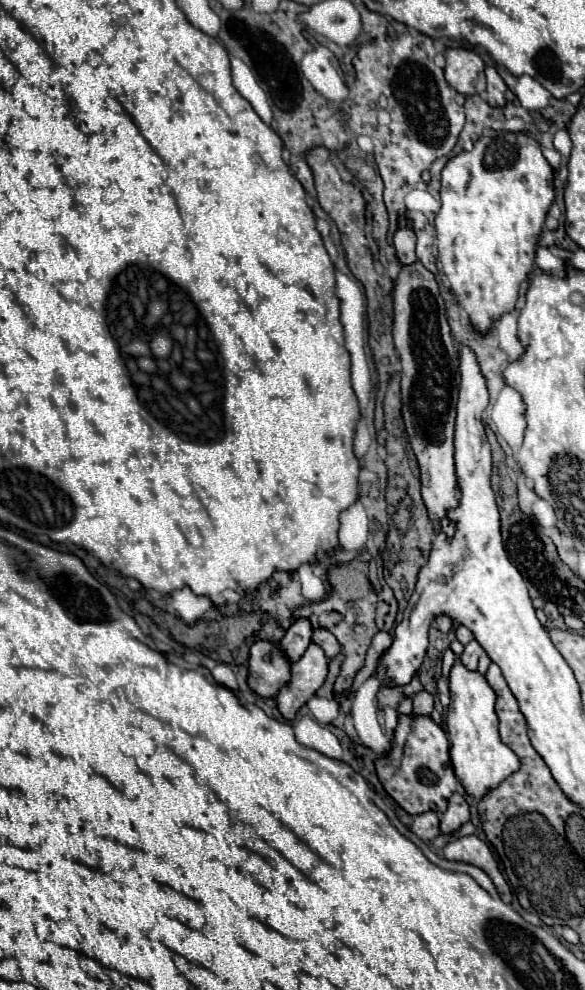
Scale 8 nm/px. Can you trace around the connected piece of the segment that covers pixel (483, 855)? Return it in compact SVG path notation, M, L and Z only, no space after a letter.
M477 835L459 837L451 843L447 843L443 847L443 853L445 853L445 859L449 859L449 861L463 861L463 863L469 863L469 865L475 865L475 867L483 869L491 877L491 881L495 883L495 887L497 887L499 895L503 897L503 901L511 903L511 889L505 883L503 875L501 875L501 871L495 863L495 857L493 857L491 849Z

